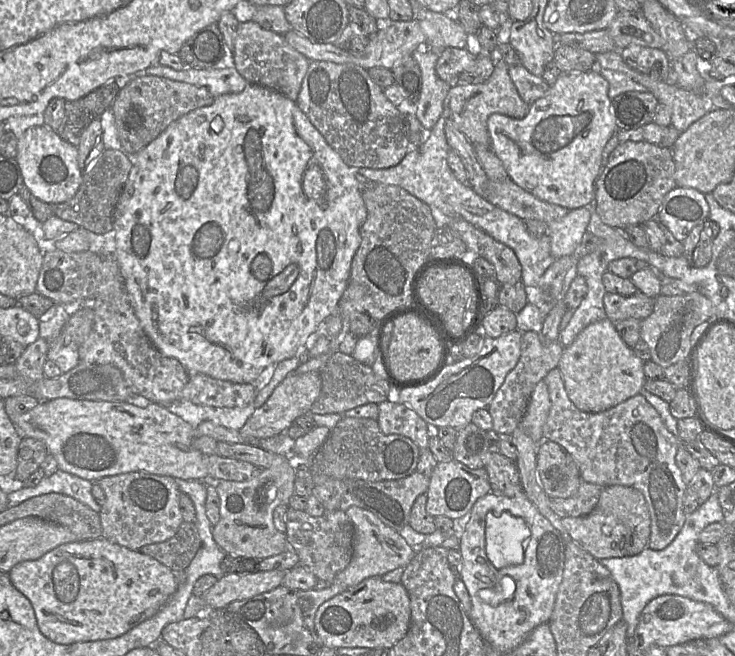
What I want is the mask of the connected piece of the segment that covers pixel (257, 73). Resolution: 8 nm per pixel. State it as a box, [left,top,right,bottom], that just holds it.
[233,20,310,101]

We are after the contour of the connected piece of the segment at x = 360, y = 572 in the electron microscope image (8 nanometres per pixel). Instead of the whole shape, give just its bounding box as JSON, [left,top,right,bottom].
[334,506,416,588]

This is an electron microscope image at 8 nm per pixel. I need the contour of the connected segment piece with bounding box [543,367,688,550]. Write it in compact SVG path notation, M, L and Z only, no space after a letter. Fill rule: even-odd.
M558 367L550 370L543 380L548 387L551 401L543 427L543 438L556 442L571 455L582 481L602 487L623 485L639 490L645 498L650 516L648 547L653 550L665 549L680 532L687 517L683 510L683 496L688 486L683 481L675 460L681 442L679 437L666 428L659 413L641 394L602 412L589 413L578 409L570 400Z

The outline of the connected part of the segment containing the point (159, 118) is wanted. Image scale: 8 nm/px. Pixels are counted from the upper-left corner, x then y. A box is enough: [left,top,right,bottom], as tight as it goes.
[112,75,215,156]

